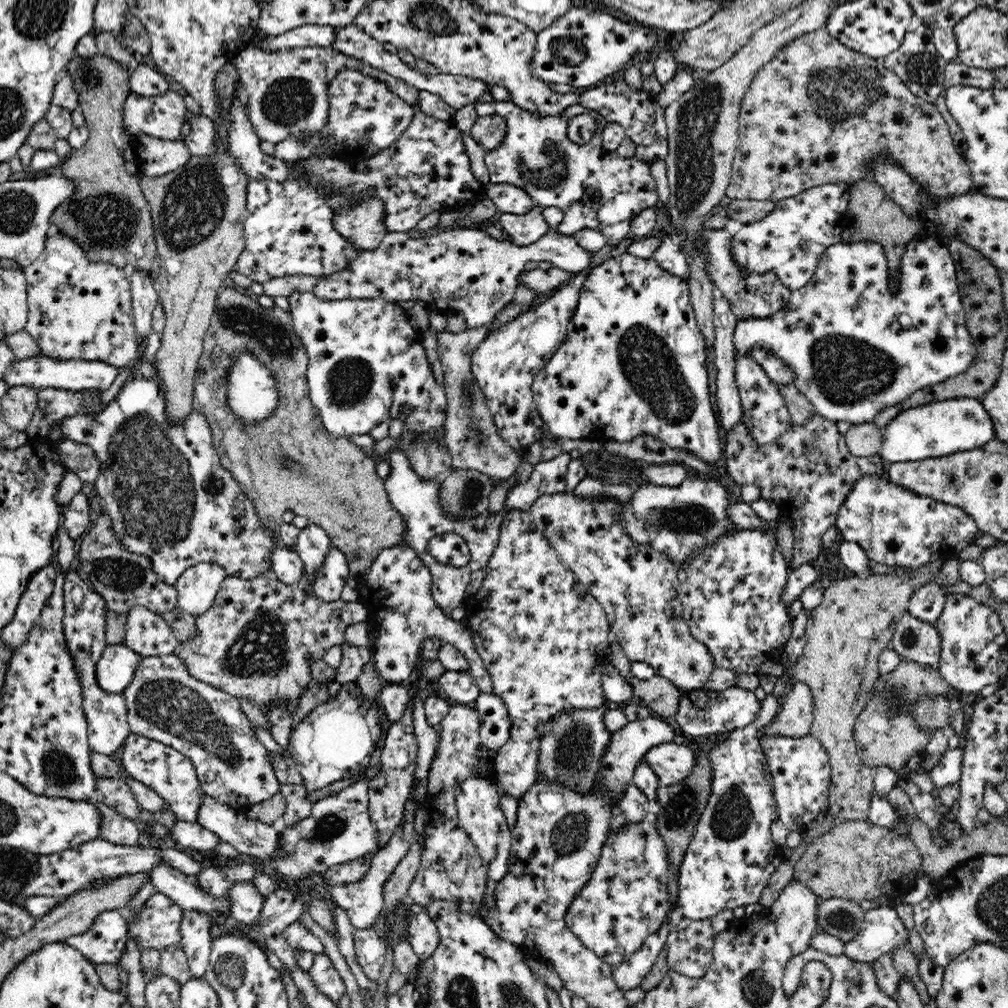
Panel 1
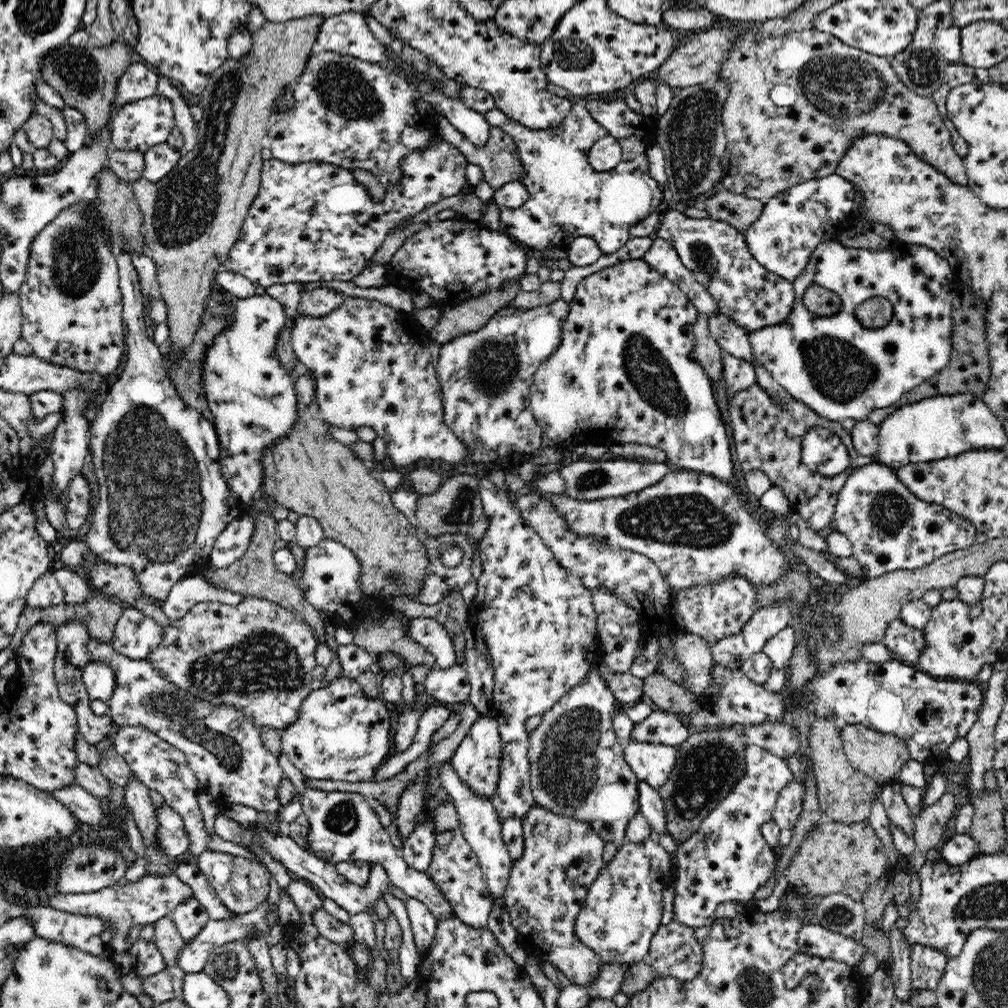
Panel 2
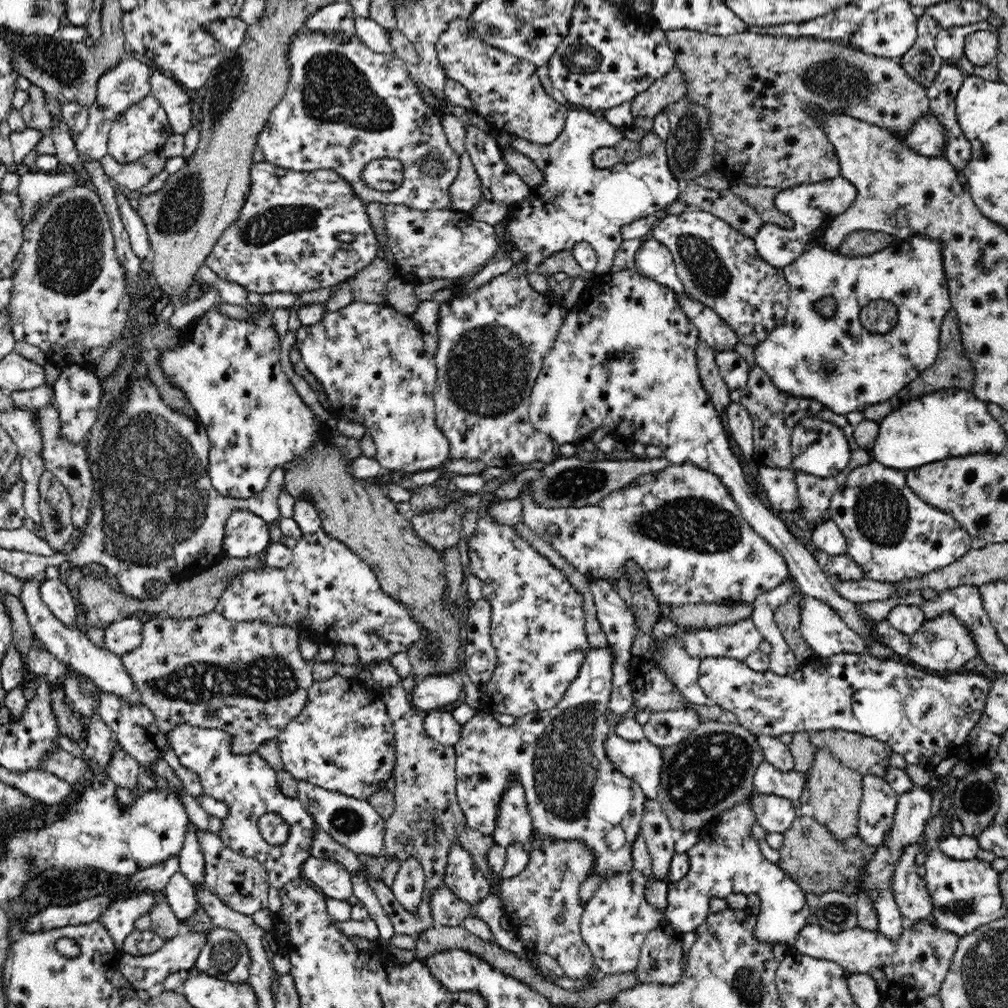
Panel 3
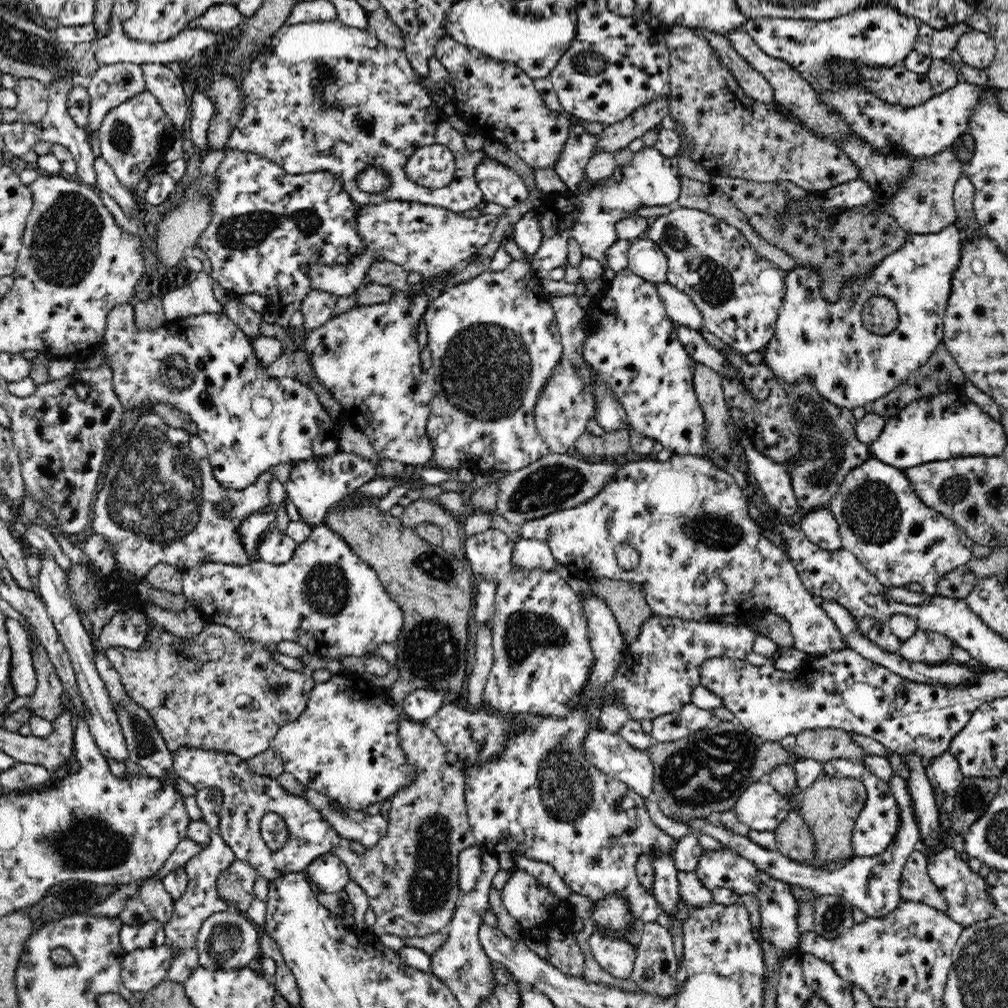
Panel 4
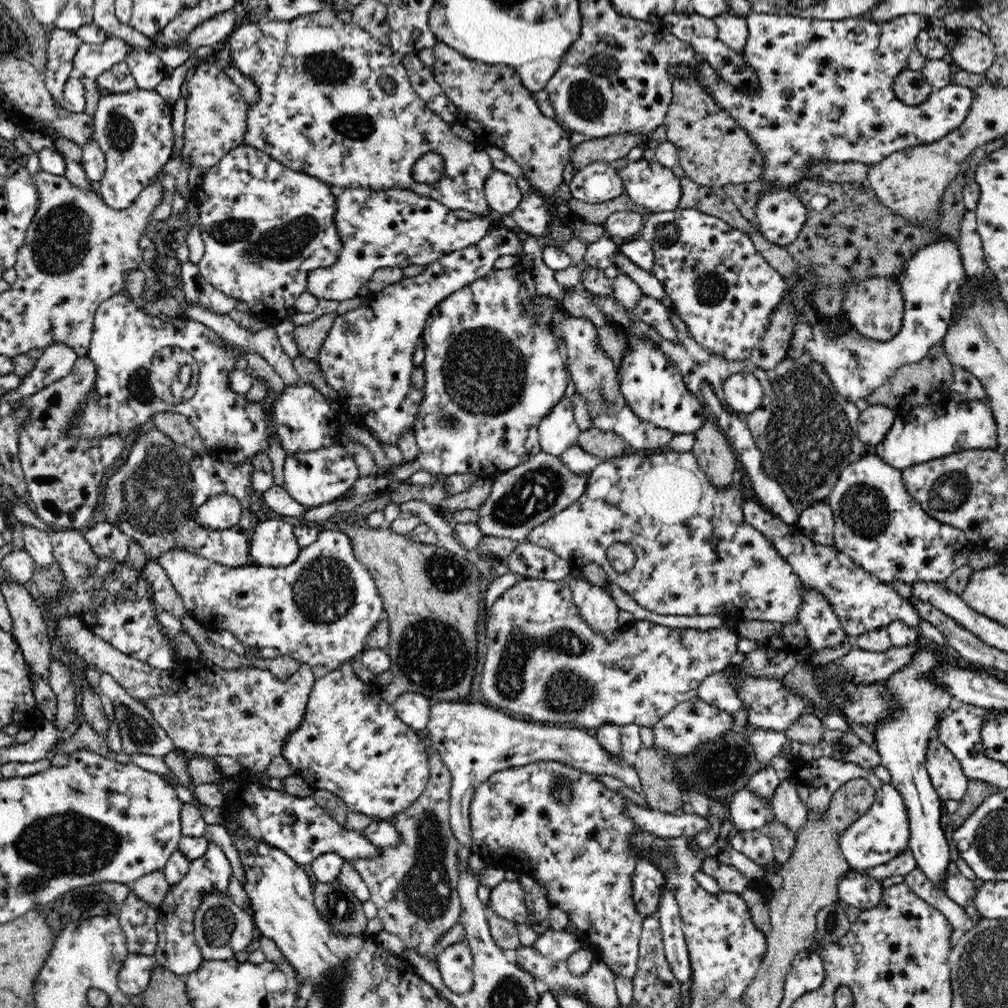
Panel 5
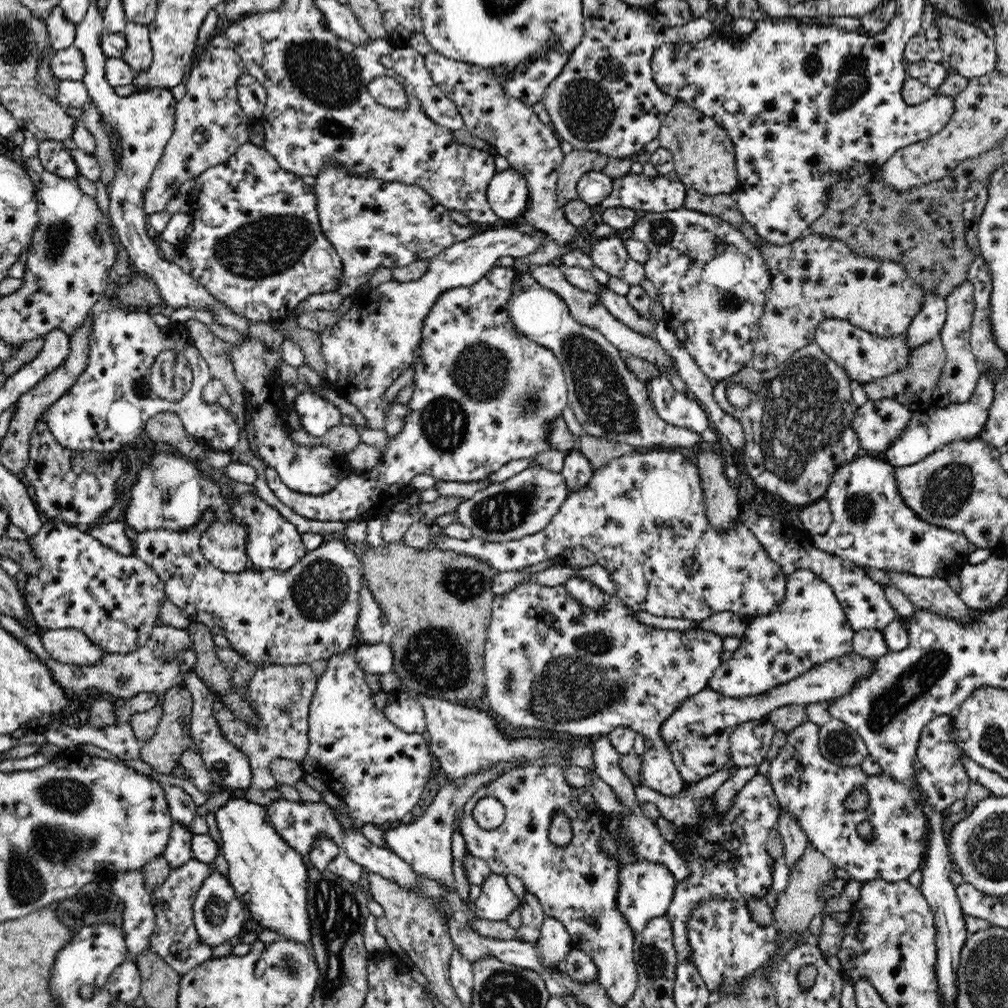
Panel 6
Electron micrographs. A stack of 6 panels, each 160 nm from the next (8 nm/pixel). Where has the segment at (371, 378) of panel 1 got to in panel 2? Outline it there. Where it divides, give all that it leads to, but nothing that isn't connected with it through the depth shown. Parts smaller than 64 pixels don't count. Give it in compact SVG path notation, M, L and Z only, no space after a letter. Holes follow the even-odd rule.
M346 297L336 310L322 316L302 313L300 309L296 311L291 326L291 343L296 356L308 367L316 381L314 400L326 422L346 430L373 428L388 441L390 457L396 466L406 468L438 460L452 464L464 461L464 445L444 420L440 383L428 329L417 320L416 314L392 308L379 300L358 297Z

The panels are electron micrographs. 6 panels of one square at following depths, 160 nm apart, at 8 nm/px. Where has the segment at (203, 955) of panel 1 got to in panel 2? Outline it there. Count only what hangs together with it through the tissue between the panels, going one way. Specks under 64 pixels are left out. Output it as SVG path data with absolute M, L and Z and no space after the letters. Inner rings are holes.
M190 899L179 904L171 912L170 917L174 921L184 944L194 941L210 920L207 909L202 906L198 899Z

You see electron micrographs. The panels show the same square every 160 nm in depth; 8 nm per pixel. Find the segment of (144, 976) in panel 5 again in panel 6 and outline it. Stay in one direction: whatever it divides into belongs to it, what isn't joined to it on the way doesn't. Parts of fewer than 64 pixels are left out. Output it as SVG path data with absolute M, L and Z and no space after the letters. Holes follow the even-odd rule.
M128 958L119 964L107 980L108 993L126 1004L133 1004L141 997L141 978L139 966Z

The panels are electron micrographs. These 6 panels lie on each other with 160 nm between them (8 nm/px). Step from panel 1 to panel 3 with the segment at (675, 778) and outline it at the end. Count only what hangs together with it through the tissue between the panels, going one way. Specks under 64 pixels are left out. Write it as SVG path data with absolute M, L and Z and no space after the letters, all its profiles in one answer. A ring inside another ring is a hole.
M612 732L605 742L610 762L636 781L648 799L656 799L663 771L663 749L652 744L646 737L638 741L620 738Z

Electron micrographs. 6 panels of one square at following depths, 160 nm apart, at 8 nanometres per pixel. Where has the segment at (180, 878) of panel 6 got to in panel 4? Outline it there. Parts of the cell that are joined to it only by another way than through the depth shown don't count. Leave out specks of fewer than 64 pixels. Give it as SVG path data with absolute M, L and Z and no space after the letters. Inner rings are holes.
M220 841L220 854L216 856L214 850L202 849L198 854L194 854L184 866L188 882L182 898L179 898L173 904L172 918L164 926L165 944L177 950L172 966L167 972L168 980L176 983L182 983L192 974L192 971L199 966L197 951L197 936L201 929L202 923L215 912L222 912L229 909L216 890L216 878L222 870L226 870L234 859L233 850L224 842ZM220 856L220 858L218 858Z

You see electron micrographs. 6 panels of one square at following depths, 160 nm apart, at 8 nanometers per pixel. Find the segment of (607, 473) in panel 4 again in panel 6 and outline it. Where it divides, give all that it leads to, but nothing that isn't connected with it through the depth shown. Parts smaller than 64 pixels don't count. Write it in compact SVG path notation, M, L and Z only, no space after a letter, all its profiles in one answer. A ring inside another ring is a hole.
M532 463L502 483L491 482L484 490L479 490L472 498L460 503L455 512L460 523L468 527L474 537L504 543L521 540L524 536L544 530L569 494L561 472Z

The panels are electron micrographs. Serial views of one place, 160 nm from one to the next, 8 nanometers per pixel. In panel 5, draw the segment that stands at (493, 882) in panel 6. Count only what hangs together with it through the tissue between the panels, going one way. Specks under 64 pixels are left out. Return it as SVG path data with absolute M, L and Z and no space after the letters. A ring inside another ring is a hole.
M505 878L491 889L489 908L490 912L495 912L506 920L528 924L527 891L524 890L521 880Z

